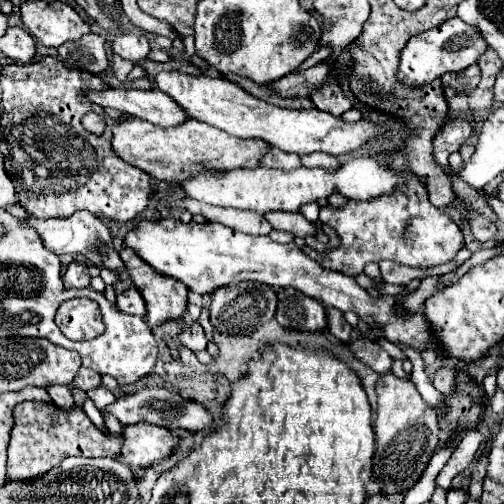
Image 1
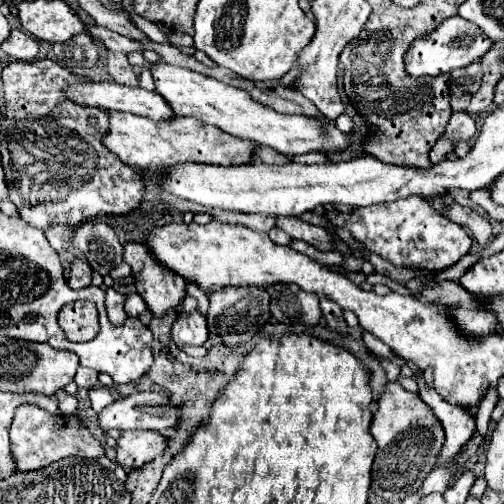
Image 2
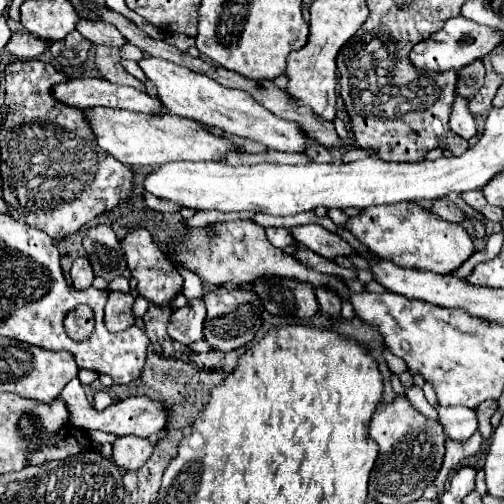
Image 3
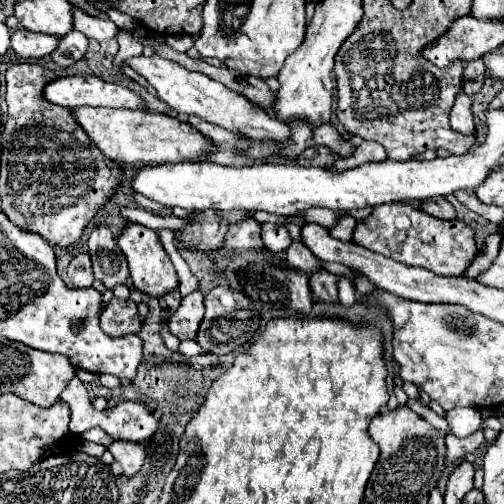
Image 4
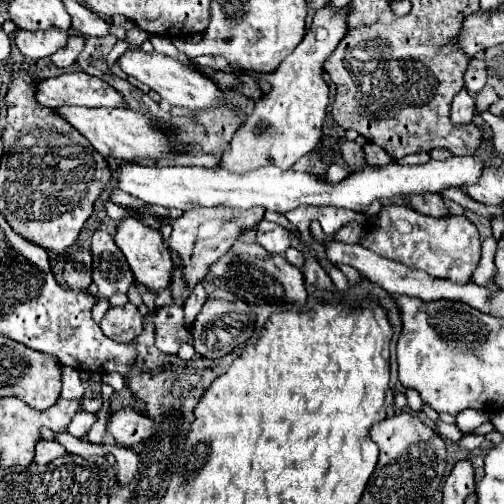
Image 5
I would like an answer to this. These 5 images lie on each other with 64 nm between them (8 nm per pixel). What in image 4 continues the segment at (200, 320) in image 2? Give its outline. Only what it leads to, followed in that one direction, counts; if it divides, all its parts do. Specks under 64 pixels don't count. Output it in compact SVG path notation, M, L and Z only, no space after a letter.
M194 290L192 294L182 298L180 308L174 312L170 320L170 332L176 334L180 340L194 340L202 316L204 316L204 294L200 290Z

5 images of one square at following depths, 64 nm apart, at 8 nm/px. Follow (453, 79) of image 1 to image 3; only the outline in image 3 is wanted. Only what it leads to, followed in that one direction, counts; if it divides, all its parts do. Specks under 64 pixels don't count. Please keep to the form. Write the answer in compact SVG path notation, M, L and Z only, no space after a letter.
M476 60L458 72L456 94L474 96L482 86L484 86L484 64L482 64L482 60Z

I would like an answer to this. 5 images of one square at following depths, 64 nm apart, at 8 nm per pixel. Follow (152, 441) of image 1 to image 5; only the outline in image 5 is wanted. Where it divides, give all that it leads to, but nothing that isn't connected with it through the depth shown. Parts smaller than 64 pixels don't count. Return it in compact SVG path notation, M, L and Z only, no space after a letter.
M112 446L110 452L116 456L116 466L118 466L118 474L116 474L116 480L120 486L126 486L130 484L130 480L136 476L138 472L138 464L140 464L140 458L136 452L132 452L130 448L124 448L124 446Z

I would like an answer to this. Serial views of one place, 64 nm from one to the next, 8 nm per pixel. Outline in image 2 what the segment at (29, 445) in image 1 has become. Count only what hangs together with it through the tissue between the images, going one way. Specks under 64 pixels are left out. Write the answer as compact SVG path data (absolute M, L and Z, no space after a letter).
M24 404L16 410L16 416L10 428L10 442L12 442L12 454L16 458L18 470L22 472L44 468L66 456L102 456L104 454L100 442L90 434L88 426L80 418L76 416L54 418L46 410L34 404Z

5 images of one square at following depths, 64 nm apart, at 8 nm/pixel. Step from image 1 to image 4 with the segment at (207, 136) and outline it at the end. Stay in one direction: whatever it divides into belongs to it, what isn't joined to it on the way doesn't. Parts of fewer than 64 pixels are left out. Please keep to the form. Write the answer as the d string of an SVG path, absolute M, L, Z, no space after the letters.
M74 108L72 114L84 132L94 140L94 144L110 160L120 160L124 164L162 164L162 162L182 162L198 160L210 152L210 142L190 124L180 122L174 116L164 116L146 110L114 110L114 108Z

